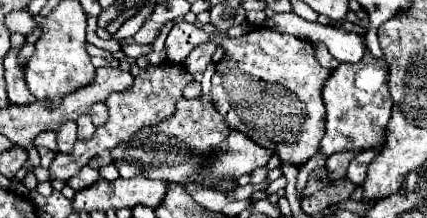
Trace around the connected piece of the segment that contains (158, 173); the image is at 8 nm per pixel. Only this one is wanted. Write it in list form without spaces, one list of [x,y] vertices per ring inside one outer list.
[[[210,63],[204,72],[202,98],[182,98],[182,102],[178,102],[178,112],[174,116],[170,116],[166,122],[160,122],[158,126],[152,126],[150,130],[140,130],[134,142],[118,146],[118,150],[112,152],[114,164],[122,178],[132,178],[138,174],[154,180],[166,178],[172,182],[188,182],[190,178],[198,178],[204,158],[210,152],[214,152],[230,132],[226,120],[214,110],[210,98],[210,78],[215,70],[216,63]]]

